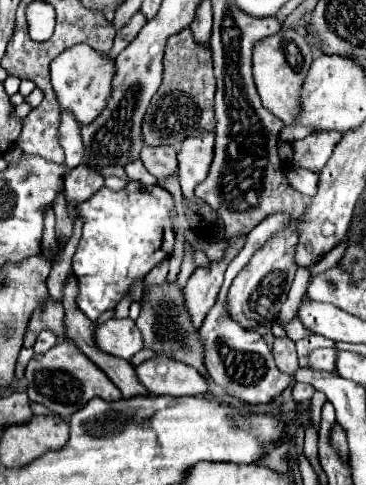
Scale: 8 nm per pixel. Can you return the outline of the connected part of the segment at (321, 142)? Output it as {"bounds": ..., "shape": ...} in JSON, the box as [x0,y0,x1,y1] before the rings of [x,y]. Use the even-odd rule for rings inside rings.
{"bounds":[291,130,341,172],"shape":[[[331,130],[309,134],[307,138],[297,140],[291,144],[291,148],[293,148],[291,164],[307,168],[311,172],[319,172],[325,166],[325,162],[329,160],[329,156],[339,140],[341,140],[341,134],[331,132]]]}

